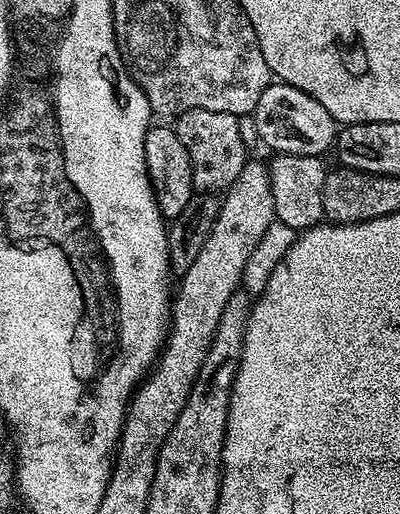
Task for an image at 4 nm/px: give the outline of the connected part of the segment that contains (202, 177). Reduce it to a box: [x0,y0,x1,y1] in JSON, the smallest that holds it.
[172,108,248,194]

